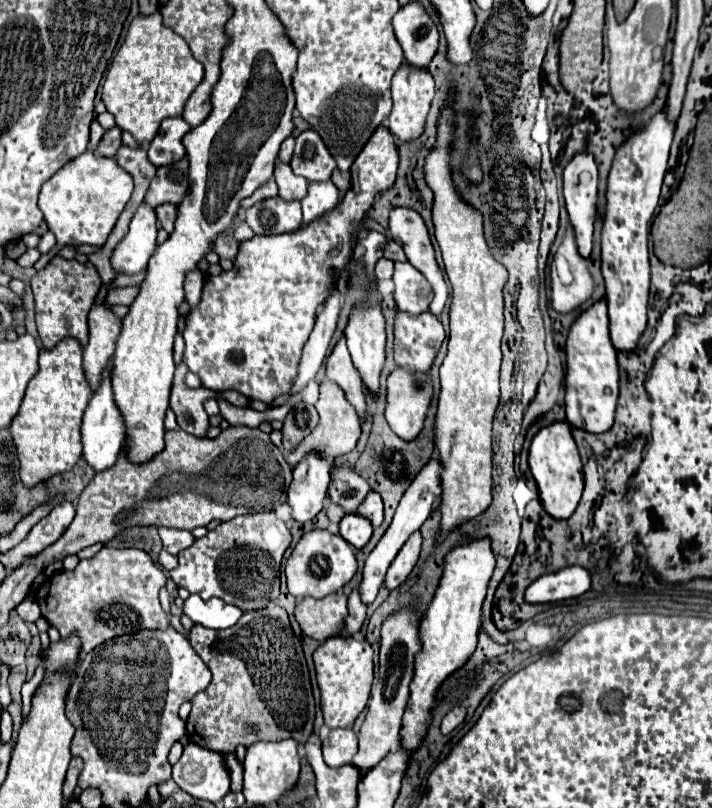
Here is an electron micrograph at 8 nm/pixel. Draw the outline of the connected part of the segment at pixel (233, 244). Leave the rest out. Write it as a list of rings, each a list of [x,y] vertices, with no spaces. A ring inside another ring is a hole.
[[[220,234],[220,236],[214,240],[214,248],[216,248],[216,254],[218,254],[220,258],[236,260],[236,256],[238,256],[238,242],[234,240],[232,234]]]

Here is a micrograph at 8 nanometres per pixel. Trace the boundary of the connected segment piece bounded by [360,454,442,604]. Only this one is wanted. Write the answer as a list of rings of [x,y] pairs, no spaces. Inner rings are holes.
[[[434,454],[432,460],[428,460],[428,464],[422,468],[422,472],[418,472],[418,476],[412,480],[410,488],[406,490],[406,494],[402,496],[400,504],[398,504],[398,510],[394,514],[394,520],[390,524],[390,528],[386,530],[386,534],[380,538],[380,542],[376,544],[376,548],[370,552],[370,556],[366,558],[366,564],[364,564],[364,578],[362,578],[362,600],[366,604],[372,604],[376,594],[378,594],[378,588],[380,584],[384,582],[384,576],[386,576],[386,570],[390,566],[390,562],[394,560],[394,556],[398,554],[398,550],[404,546],[404,542],[408,540],[408,536],[416,530],[420,530],[420,526],[426,522],[426,518],[430,516],[430,512],[434,510],[434,506],[438,504],[440,496],[442,496],[442,484],[440,484],[440,472],[442,472],[442,462],[438,460],[438,456]]]

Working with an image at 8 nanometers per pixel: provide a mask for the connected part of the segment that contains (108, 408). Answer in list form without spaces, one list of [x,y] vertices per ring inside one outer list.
[[[112,360],[108,362],[108,368],[104,368],[102,372],[102,380],[100,386],[96,388],[86,412],[84,412],[84,422],[82,422],[82,458],[96,470],[106,470],[116,462],[116,456],[126,440],[126,424],[122,420],[120,408],[114,404],[114,392],[112,392],[112,384],[110,384],[110,372],[112,372]]]

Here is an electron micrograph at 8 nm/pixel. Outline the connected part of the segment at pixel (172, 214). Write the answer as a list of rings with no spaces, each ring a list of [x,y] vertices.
[[[162,204],[156,208],[156,216],[158,222],[162,224],[162,228],[170,234],[174,230],[174,218],[176,218],[176,206],[174,204]]]

